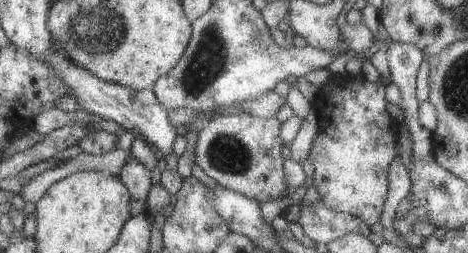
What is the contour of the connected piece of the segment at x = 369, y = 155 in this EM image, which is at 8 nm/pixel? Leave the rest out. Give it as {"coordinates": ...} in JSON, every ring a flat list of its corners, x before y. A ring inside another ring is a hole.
{"coordinates":[[355,78,347,84,345,80,329,82,329,91,322,88,313,102,314,108,321,112,321,128,313,142,312,153,308,157,315,167,314,185,321,200,333,211,348,213,363,220,370,228,380,222,388,193,388,169,398,153,395,148,398,138,398,125,386,111,386,86,382,83,370,83,364,78]]}

